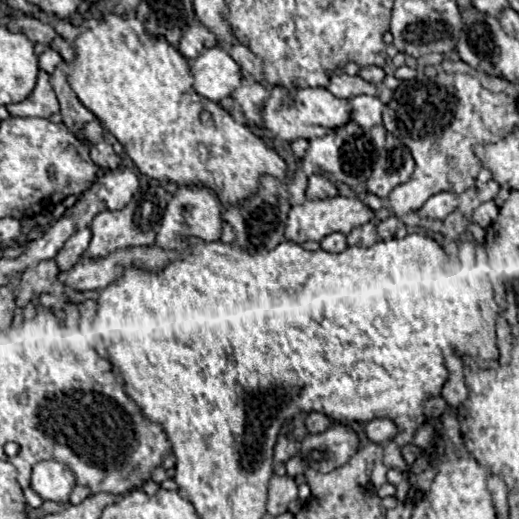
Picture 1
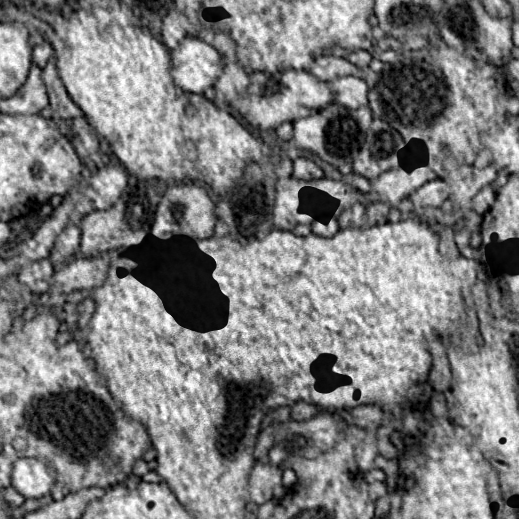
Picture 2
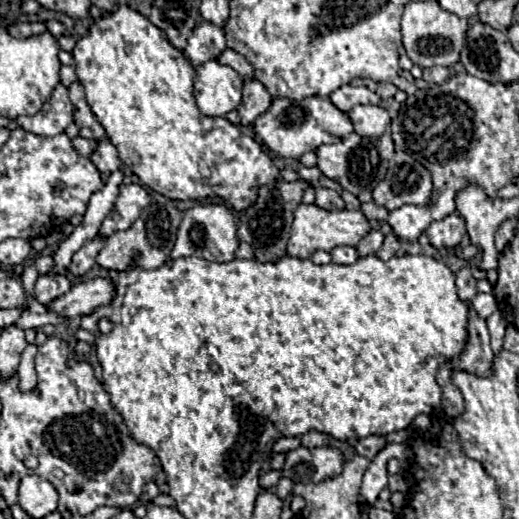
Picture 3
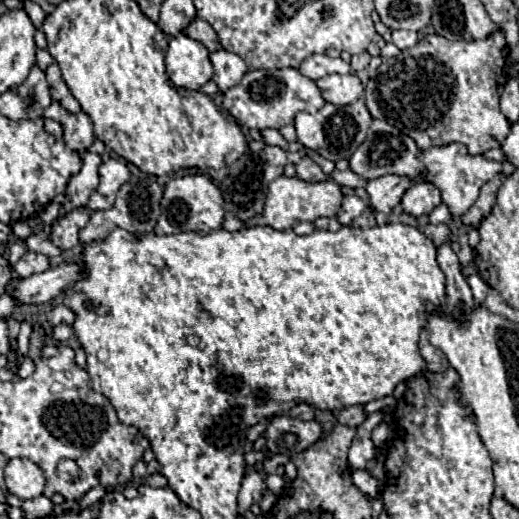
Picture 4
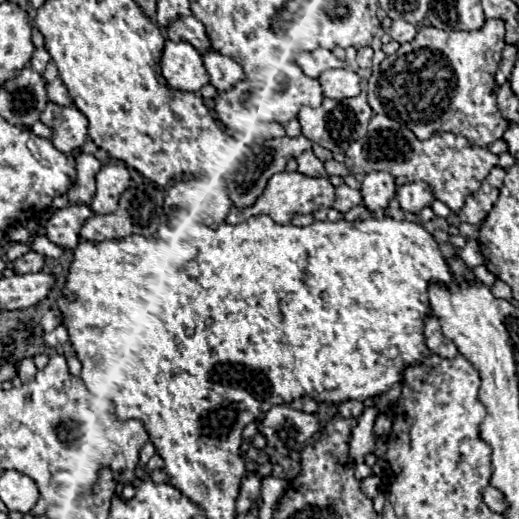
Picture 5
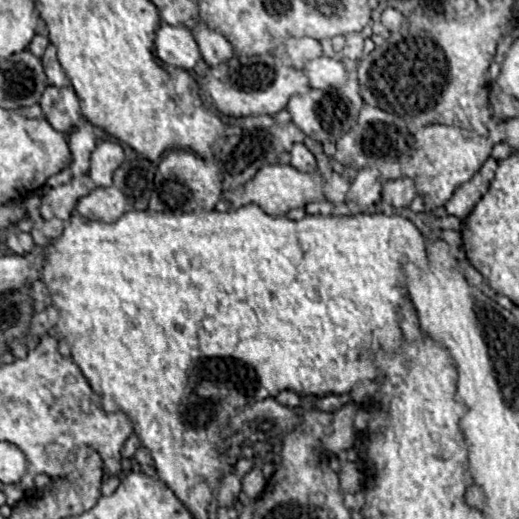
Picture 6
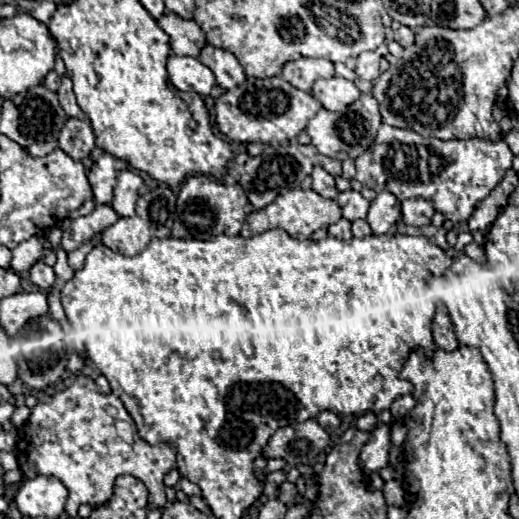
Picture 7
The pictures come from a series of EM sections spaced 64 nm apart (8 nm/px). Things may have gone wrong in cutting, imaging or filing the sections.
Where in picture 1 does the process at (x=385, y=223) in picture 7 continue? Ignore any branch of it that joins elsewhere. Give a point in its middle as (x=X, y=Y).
(x=442, y=117)

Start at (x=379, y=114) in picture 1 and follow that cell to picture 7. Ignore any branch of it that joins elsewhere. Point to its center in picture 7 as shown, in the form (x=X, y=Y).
(x=336, y=94)

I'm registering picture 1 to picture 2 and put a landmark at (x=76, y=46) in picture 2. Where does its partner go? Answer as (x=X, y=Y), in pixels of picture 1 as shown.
(x=86, y=54)

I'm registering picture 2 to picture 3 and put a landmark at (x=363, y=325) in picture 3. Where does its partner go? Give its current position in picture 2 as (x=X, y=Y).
(x=347, y=295)

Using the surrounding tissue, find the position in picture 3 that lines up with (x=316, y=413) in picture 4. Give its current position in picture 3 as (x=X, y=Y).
(x=328, y=442)

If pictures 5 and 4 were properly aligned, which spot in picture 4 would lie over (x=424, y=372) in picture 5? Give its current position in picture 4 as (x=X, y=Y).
(x=415, y=379)

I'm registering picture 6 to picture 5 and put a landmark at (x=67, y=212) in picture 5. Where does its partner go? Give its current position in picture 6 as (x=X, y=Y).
(x=61, y=191)

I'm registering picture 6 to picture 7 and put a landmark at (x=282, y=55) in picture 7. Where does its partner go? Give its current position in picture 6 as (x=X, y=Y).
(x=268, y=31)

